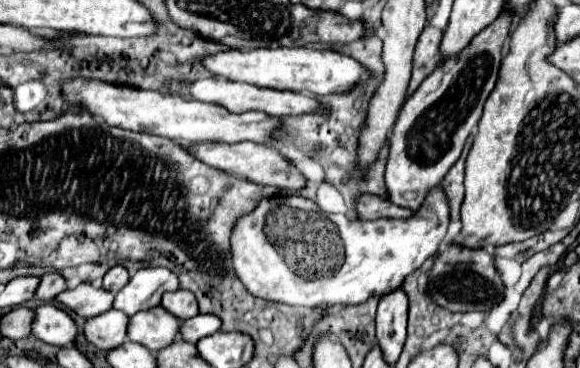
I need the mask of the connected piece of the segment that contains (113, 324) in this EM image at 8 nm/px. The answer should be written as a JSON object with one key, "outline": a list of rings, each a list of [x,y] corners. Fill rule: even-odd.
{"outline":[[[109,309],[103,315],[85,319],[83,333],[85,333],[87,343],[91,343],[103,351],[119,347],[127,335],[127,319],[129,317],[117,309]]]}

